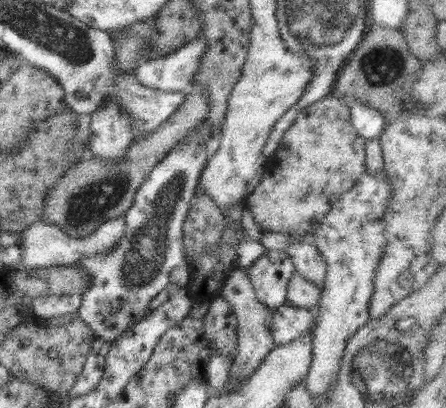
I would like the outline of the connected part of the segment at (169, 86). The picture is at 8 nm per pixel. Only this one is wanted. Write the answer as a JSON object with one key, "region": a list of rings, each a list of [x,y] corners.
{"region":[[[199,34],[195,40],[179,45],[179,50],[171,54],[138,64],[134,71],[136,80],[151,89],[188,94],[207,49],[207,40]]]}

